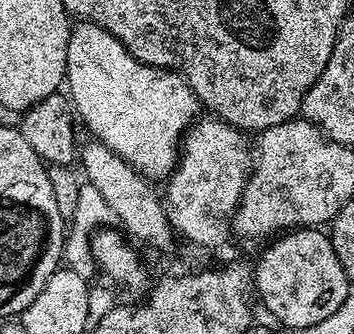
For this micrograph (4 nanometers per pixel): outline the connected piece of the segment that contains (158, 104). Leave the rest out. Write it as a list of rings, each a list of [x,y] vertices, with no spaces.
[[[79,22],[72,27],[67,51],[65,88],[74,115],[81,121],[82,127],[84,124],[96,141],[115,151],[129,166],[151,182],[158,182],[159,179],[162,181],[174,172],[175,165],[179,162],[181,141],[201,112],[198,98],[178,72],[169,68],[150,68],[141,63],[99,24]]]

